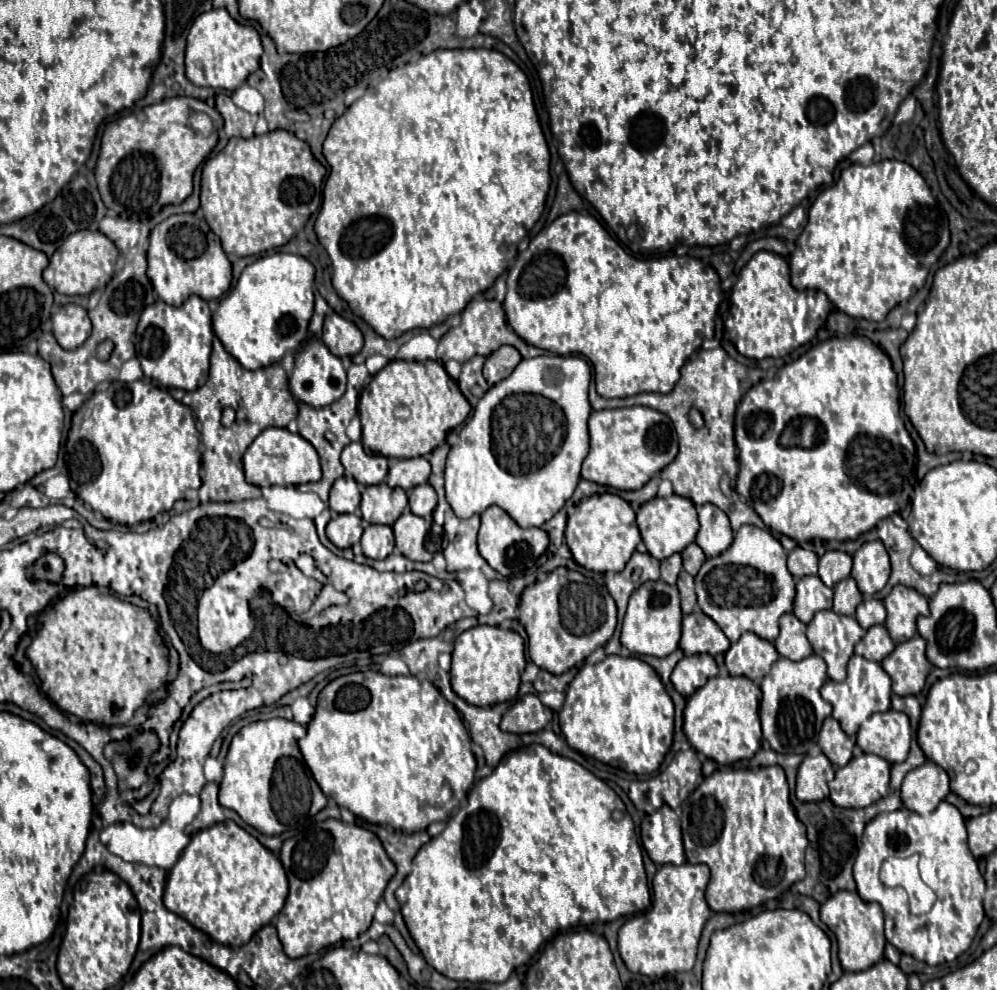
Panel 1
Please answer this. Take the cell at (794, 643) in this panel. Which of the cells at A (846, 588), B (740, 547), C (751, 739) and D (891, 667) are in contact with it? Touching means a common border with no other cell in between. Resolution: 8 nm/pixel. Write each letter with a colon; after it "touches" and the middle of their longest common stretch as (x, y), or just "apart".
A: apart
B: touches (778, 624)
C: apart
D: apart

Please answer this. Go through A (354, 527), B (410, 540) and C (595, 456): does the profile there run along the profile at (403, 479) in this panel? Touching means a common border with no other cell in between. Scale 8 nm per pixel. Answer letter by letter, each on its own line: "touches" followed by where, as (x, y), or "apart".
A: apart
B: apart
C: apart

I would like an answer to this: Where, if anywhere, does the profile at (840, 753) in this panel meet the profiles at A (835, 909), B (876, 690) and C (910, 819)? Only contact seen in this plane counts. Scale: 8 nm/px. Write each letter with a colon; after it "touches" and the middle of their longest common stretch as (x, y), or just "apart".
A: apart
B: touches (841, 727)
C: apart

